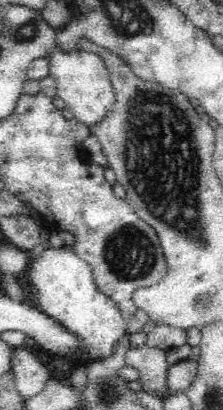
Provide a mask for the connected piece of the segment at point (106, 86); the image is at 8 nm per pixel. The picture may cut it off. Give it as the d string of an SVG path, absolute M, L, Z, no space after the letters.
M55 44L51 48L51 52L47 54L47 58L49 58L51 76L57 82L57 96L65 102L65 108L71 110L75 120L79 120L91 128L91 126L97 126L99 122L103 122L105 118L109 118L109 114L117 106L115 104L117 98L115 98L115 88L109 78L109 70L101 56L95 56L91 52L81 52L81 50L61 52L59 46Z

